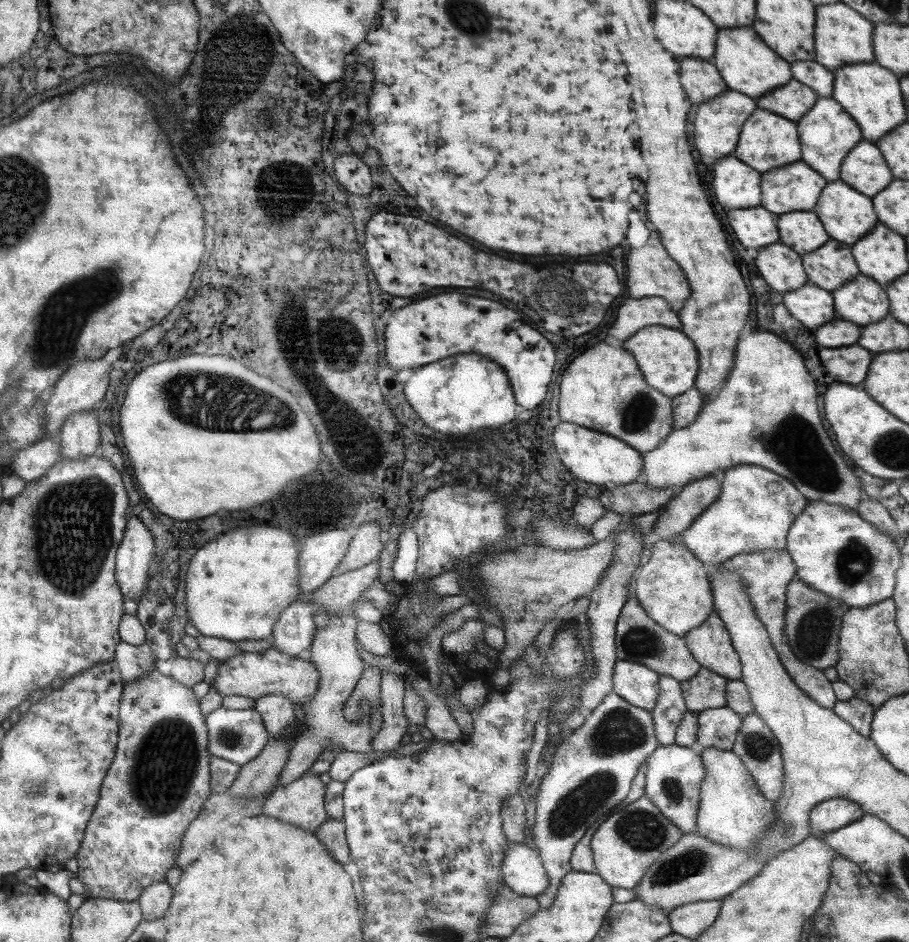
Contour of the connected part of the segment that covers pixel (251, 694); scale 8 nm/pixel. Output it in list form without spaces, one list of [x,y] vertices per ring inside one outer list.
[[[274,646],[261,653],[240,652],[228,660],[219,663],[214,682],[210,685],[222,697],[245,696],[256,700],[270,693],[288,696],[292,702],[298,702],[304,711],[314,693],[317,693],[319,676],[313,662],[303,655],[288,656],[276,651]]]

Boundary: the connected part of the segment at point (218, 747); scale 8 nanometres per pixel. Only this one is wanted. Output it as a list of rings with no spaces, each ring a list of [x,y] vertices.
[[[222,706],[207,715],[207,722],[210,729],[210,752],[215,757],[241,764],[241,766],[255,759],[271,737],[261,714],[255,708],[226,710]]]

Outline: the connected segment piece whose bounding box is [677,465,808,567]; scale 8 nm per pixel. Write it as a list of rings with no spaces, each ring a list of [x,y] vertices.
[[[758,465],[733,466],[724,471],[724,481],[722,482],[720,497],[702,515],[700,515],[694,523],[692,523],[690,529],[680,535],[680,538],[677,541],[682,542],[686,548],[689,548],[693,553],[695,553],[696,556],[701,559],[701,562],[706,564],[708,567],[716,566],[716,564],[724,564],[730,558],[737,557],[740,554],[758,553],[760,551],[768,551],[771,548],[774,550],[784,551],[788,545],[790,527],[793,526],[793,523],[797,521],[798,517],[800,517],[800,515],[804,513],[804,510],[806,510],[806,502],[808,502],[808,500],[805,498],[805,495],[802,495],[801,492],[798,491],[797,485],[790,482],[790,479],[779,475],[775,471],[768,470],[766,467]]]

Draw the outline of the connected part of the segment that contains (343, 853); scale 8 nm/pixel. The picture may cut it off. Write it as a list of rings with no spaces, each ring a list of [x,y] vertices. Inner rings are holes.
[[[329,818],[328,821],[324,821],[317,828],[315,834],[339,863],[347,863],[351,860],[351,851],[349,850],[348,836],[345,834],[344,820]]]

